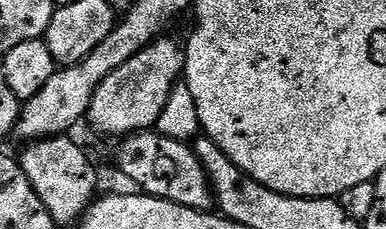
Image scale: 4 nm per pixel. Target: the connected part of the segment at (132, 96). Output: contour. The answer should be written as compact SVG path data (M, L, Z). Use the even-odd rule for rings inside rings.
M156 40L154 45L141 50L129 63L117 67L97 87L86 124L91 124L107 137L122 139L140 131L151 131L159 124L161 111L169 103L169 95L183 77L185 49L175 41Z

